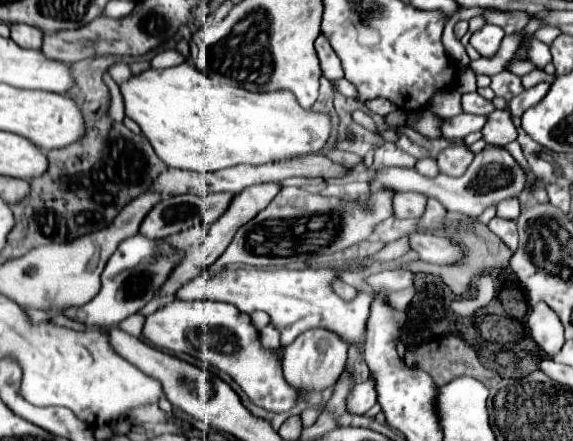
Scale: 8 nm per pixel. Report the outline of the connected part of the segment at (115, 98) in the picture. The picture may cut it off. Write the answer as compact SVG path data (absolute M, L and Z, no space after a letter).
M105 72L105 84L109 86L109 94L111 94L111 118L115 120L115 122L121 122L123 120L123 100L121 100L121 92L117 90L119 86L111 80L111 76Z

